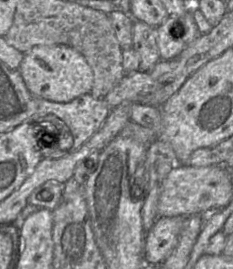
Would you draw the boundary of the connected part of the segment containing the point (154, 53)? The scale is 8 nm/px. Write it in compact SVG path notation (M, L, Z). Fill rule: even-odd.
M135 21L132 30L132 48L138 53L138 71L149 72L161 60L156 39L156 28L142 21Z

